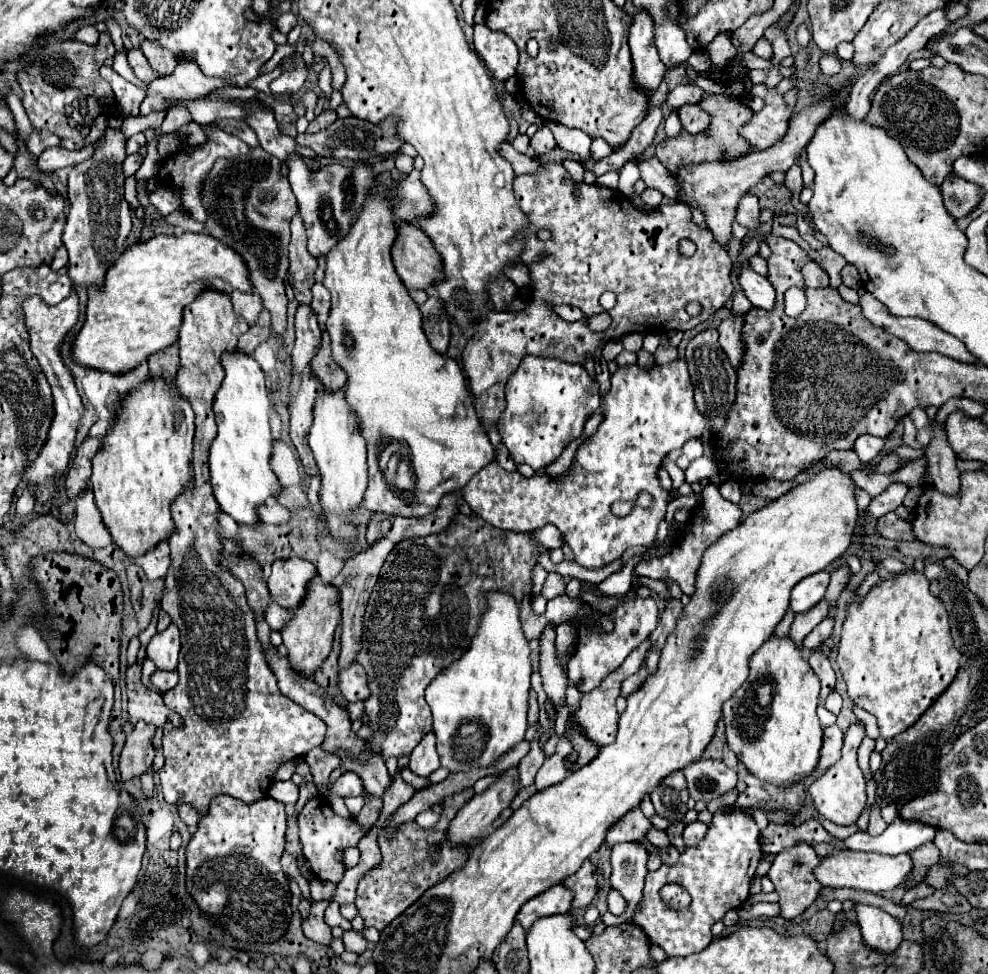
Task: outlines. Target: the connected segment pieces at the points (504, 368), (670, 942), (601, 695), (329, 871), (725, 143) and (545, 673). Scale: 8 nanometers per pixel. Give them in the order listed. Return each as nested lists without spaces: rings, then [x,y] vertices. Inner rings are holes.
[[[549,162],[543,172],[517,176],[515,178],[515,198],[519,200],[521,210],[529,218],[527,228],[527,246],[521,254],[521,260],[527,264],[533,280],[533,300],[531,304],[521,312],[485,312],[485,316],[475,326],[475,334],[469,340],[465,352],[463,352],[463,372],[469,378],[469,388],[475,396],[475,410],[481,418],[485,430],[497,426],[499,416],[505,408],[505,384],[509,376],[517,370],[519,362],[529,356],[539,358],[559,358],[569,364],[581,364],[585,366],[587,358],[595,360],[595,352],[599,346],[603,346],[609,340],[621,340],[625,334],[639,332],[639,334],[667,334],[671,330],[691,330],[697,324],[705,322],[709,316],[713,316],[733,294],[731,284],[731,258],[729,254],[713,240],[713,234],[709,230],[703,230],[697,226],[691,218],[691,210],[687,204],[667,204],[657,206],[651,214],[645,214],[637,210],[625,194],[619,190],[611,190],[599,184],[575,184],[569,176],[569,172],[555,162]],[[575,190],[581,192],[579,198],[575,198]],[[539,230],[549,230],[551,240],[543,242],[537,238]],[[689,238],[695,242],[697,252],[691,258],[683,258],[679,254],[679,240]],[[603,292],[615,292],[617,304],[609,310],[613,322],[607,328],[607,332],[595,334],[587,328],[585,320],[579,322],[565,322],[557,314],[553,314],[555,304],[569,304],[577,306],[585,316],[601,314],[605,312],[599,304],[599,298]],[[699,302],[703,304],[703,312],[699,316],[687,314],[687,304]]]
[[[715,812],[707,836],[699,844],[685,848],[675,866],[661,866],[659,870],[647,874],[645,900],[635,914],[635,922],[645,930],[651,944],[661,946],[667,956],[687,956],[699,952],[713,940],[711,926],[721,920],[727,910],[739,908],[747,900],[749,886],[761,856],[763,852],[759,842],[759,828],[749,814]],[[669,882],[681,884],[691,894],[691,906],[687,910],[677,912],[661,902],[659,890]]]
[[[645,640],[641,646],[637,646],[637,648],[625,658],[625,662],[623,662],[615,672],[611,672],[597,688],[593,688],[591,692],[585,692],[585,694],[581,696],[579,708],[573,712],[573,718],[577,720],[577,724],[579,724],[581,732],[583,732],[583,736],[585,736],[587,740],[591,740],[593,744],[597,744],[597,746],[607,746],[607,744],[611,744],[611,742],[615,740],[615,734],[617,734],[617,718],[619,718],[619,716],[617,716],[617,708],[615,708],[615,698],[617,698],[619,692],[621,692],[621,682],[639,670],[639,666],[641,666],[643,660],[645,660],[647,650],[649,650],[649,640]]]
[[[323,796],[311,798],[303,806],[303,810],[299,812],[299,838],[301,838],[305,860],[309,862],[311,872],[323,882],[339,882],[341,880],[341,876],[345,872],[345,866],[335,860],[335,852],[339,848],[345,850],[349,846],[357,846],[361,836],[363,836],[363,830],[355,824],[355,820],[353,818],[345,820],[345,818],[337,816],[333,812],[329,800],[323,798]]]
[[[705,92],[699,106],[701,106],[703,112],[707,112],[711,116],[711,124],[709,124],[707,130],[703,130],[699,134],[689,134],[685,128],[681,128],[679,136],[667,138],[665,142],[661,142],[655,148],[655,156],[661,160],[661,164],[673,176],[677,176],[679,168],[689,166],[689,164],[703,164],[703,162],[717,162],[717,160],[719,162],[737,160],[737,158],[743,158],[745,154],[755,150],[755,148],[751,148],[751,144],[747,144],[747,140],[743,140],[743,136],[739,136],[739,128],[743,128],[743,124],[747,124],[747,120],[751,120],[751,116],[753,116],[753,110],[747,104],[743,104],[741,98]]]
[[[549,624],[541,634],[541,676],[543,676],[543,690],[547,692],[549,700],[559,706],[565,700],[567,678],[563,668],[559,668],[557,654],[555,654],[555,626]]]

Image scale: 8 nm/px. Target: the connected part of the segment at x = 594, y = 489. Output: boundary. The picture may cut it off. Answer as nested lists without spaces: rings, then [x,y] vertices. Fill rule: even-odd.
[[[675,360],[665,366],[655,364],[651,370],[643,370],[637,364],[617,368],[617,372],[611,376],[611,388],[607,390],[607,394],[601,396],[601,408],[603,408],[603,420],[597,432],[579,446],[571,468],[563,476],[549,478],[537,474],[525,478],[517,470],[515,472],[503,470],[499,462],[493,460],[465,484],[463,488],[465,502],[477,516],[481,516],[485,522],[501,530],[529,532],[546,524],[555,524],[561,530],[563,540],[573,550],[575,562],[583,568],[605,568],[609,562],[619,560],[621,554],[629,548],[651,550],[659,522],[665,518],[665,510],[671,498],[671,494],[659,482],[661,462],[671,450],[683,448],[687,440],[701,438],[705,430],[705,418],[699,414],[693,402],[693,386],[689,380],[685,360]],[[643,490],[655,498],[655,502],[647,510],[633,506],[631,514],[623,518],[611,512],[611,504],[615,500],[635,502],[637,494]]]

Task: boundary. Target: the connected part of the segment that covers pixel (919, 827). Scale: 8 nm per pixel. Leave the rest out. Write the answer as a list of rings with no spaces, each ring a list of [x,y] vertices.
[[[895,818],[895,822],[891,822],[879,836],[871,836],[861,830],[855,832],[845,840],[845,848],[879,852],[879,854],[911,854],[919,846],[933,840],[935,840],[935,828],[931,828],[929,824]]]

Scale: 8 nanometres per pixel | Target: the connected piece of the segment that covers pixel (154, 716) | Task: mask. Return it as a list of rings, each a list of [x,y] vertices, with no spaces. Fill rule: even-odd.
[[[145,646],[139,650],[139,660],[137,666],[131,666],[127,670],[127,696],[129,696],[129,722],[135,726],[137,722],[147,722],[153,726],[165,726],[167,720],[171,720],[175,726],[181,726],[181,718],[169,710],[163,704],[163,698],[159,692],[149,690],[141,682],[141,662],[145,658]]]

